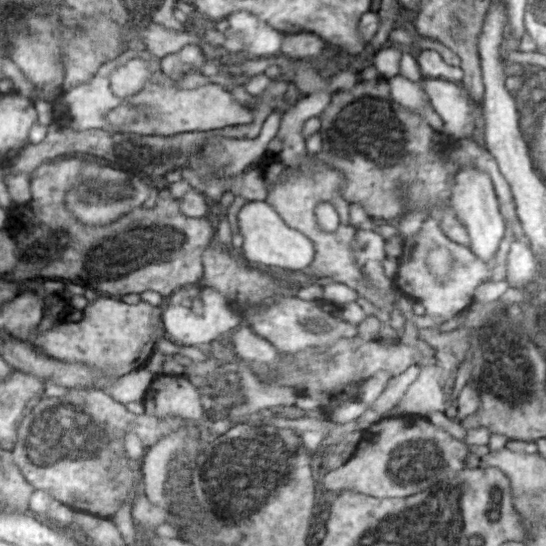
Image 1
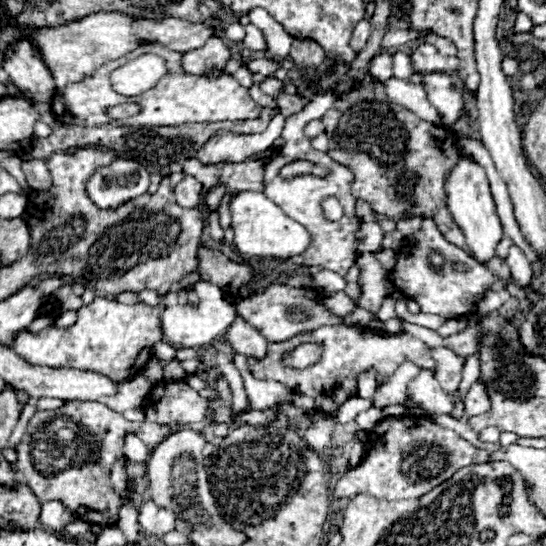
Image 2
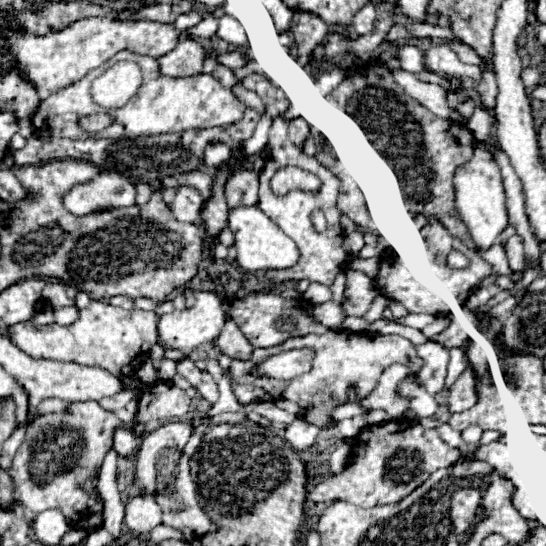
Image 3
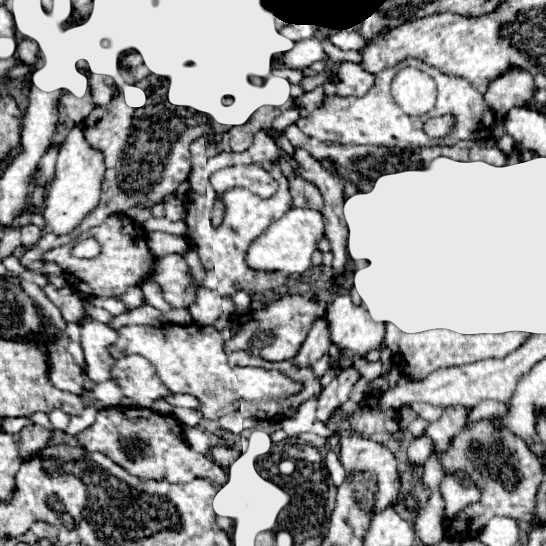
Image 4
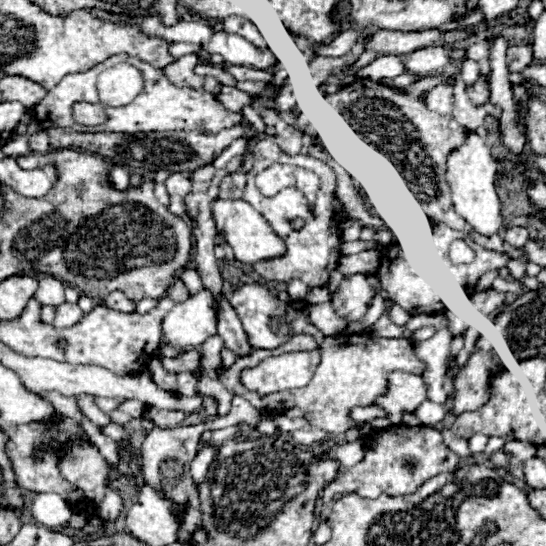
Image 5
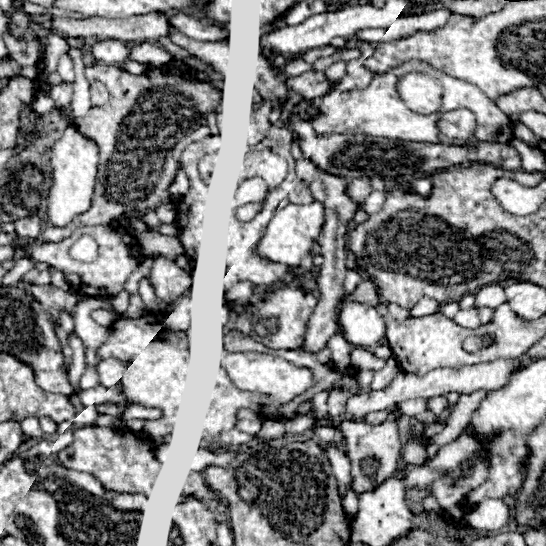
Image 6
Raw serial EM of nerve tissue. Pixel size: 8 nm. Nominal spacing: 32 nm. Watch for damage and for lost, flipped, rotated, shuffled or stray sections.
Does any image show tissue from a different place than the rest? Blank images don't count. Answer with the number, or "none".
none

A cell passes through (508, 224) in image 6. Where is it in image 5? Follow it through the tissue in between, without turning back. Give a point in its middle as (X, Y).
(57, 235)

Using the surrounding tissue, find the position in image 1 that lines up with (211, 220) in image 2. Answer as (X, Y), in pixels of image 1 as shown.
(219, 230)

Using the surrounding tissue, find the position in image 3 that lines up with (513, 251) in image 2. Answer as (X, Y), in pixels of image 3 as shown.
(514, 242)

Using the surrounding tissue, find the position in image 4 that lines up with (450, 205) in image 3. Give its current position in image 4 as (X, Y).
(104, 195)

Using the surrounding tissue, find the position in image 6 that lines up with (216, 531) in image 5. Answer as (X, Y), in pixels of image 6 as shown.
(322, 526)

